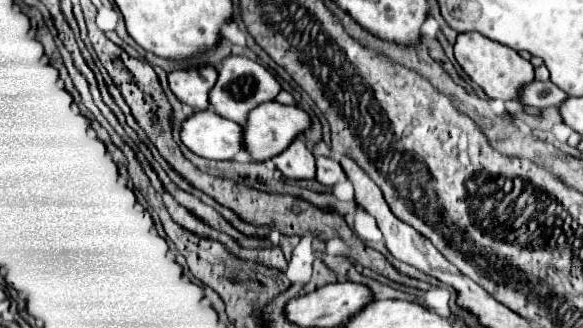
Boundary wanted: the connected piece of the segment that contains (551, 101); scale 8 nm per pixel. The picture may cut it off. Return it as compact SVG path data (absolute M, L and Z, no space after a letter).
M533 81L531 85L523 87L521 95L523 95L523 99L521 99L523 103L533 105L533 107L541 107L541 109L553 107L553 105L561 105L561 101L565 101L565 97L567 97L567 95L565 95L557 85L553 85L551 81L545 81L545 83Z

